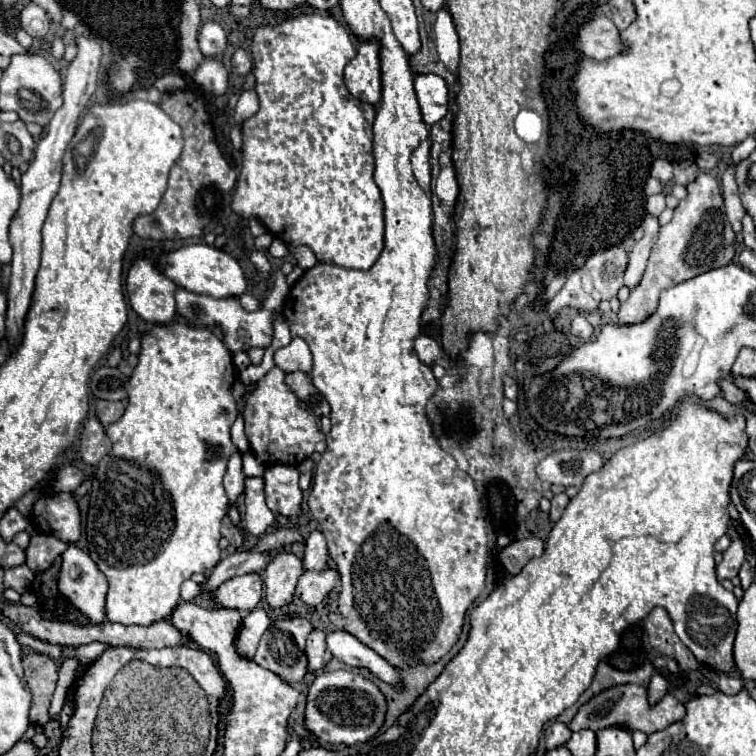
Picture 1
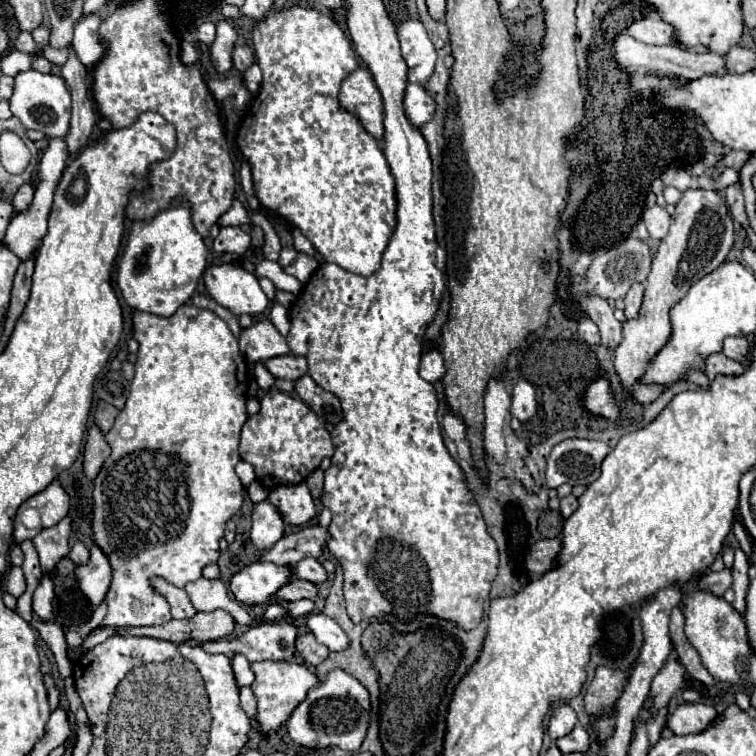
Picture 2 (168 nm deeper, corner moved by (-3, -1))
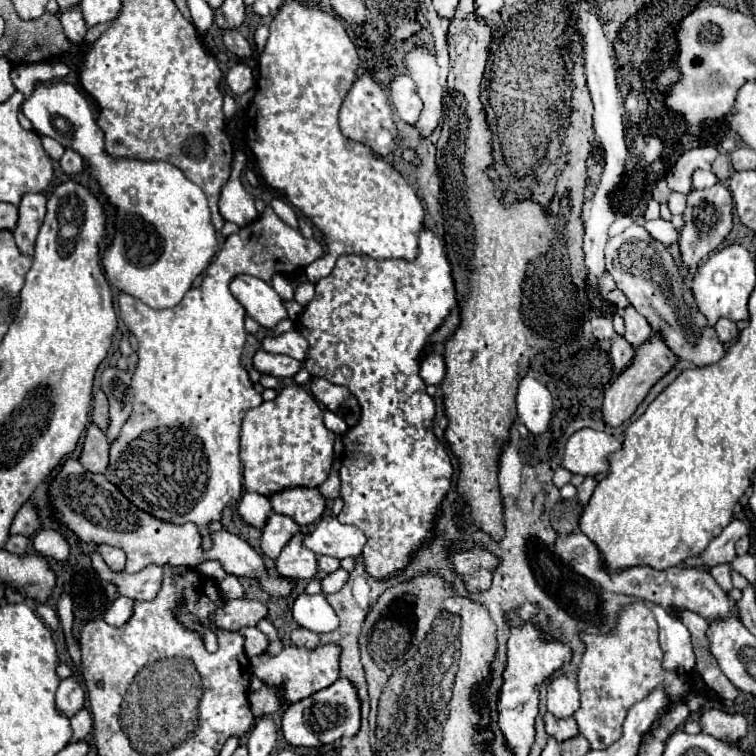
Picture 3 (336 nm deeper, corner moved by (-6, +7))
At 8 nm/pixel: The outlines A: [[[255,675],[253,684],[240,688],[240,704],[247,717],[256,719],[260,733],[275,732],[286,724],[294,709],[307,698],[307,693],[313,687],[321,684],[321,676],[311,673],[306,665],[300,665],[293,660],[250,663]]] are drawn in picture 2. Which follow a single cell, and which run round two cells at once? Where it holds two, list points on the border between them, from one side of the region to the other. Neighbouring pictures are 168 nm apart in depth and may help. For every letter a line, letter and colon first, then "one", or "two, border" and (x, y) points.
A: two, border (250, 686), (249, 688), (257, 702), (255, 718)

